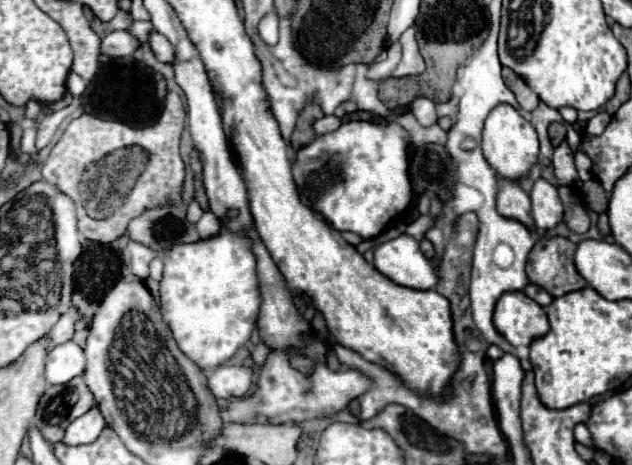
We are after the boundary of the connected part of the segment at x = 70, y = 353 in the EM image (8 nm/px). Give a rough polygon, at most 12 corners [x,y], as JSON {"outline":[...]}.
{"outline":[[73,341],[49,351],[45,377],[67,383],[85,371],[85,353]]}

